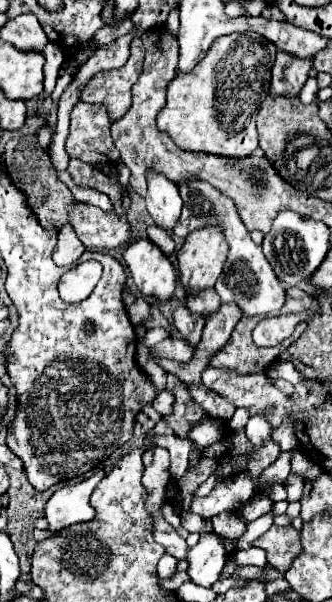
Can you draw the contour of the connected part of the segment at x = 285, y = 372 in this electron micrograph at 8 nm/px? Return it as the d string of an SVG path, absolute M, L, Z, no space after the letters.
M275 362L271 368L269 368L269 376L271 376L271 372L279 372L279 378L285 378L285 380L289 380L291 384L299 384L301 382L301 378L303 378L303 374L301 372L297 372L295 370L295 366L291 364L291 362Z

